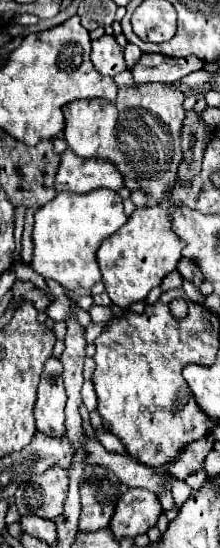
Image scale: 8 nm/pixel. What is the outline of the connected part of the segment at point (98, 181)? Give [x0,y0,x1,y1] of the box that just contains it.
[55,150,125,194]

